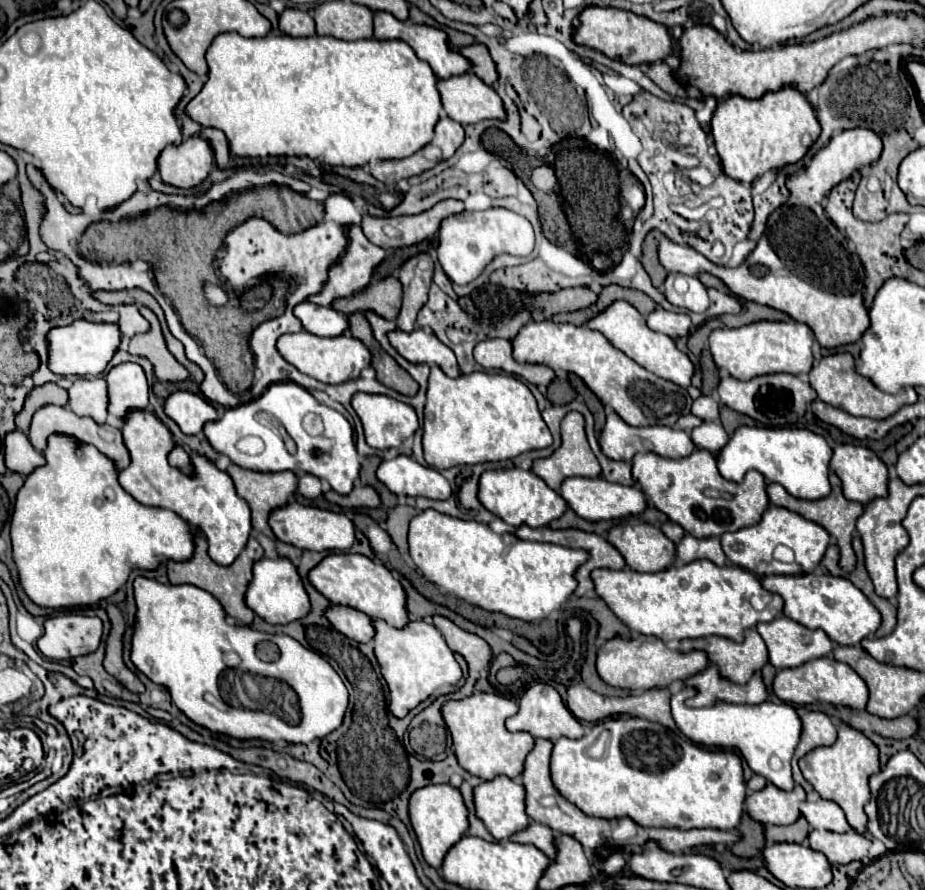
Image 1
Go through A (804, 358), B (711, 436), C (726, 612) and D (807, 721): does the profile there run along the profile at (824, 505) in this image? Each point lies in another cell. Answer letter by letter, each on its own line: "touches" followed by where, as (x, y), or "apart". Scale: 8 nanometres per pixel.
A: apart
B: apart
C: apart
D: apart

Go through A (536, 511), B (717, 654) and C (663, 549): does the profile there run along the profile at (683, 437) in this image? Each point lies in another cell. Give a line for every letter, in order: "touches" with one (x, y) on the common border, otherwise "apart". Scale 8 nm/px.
A: apart
B: apart
C: apart

